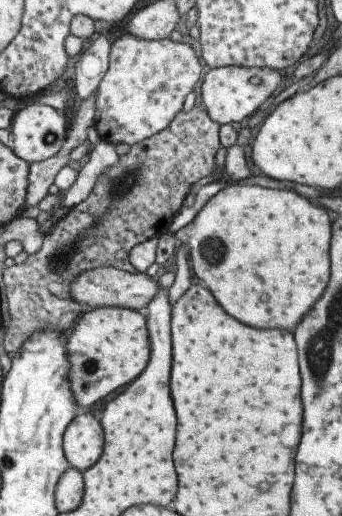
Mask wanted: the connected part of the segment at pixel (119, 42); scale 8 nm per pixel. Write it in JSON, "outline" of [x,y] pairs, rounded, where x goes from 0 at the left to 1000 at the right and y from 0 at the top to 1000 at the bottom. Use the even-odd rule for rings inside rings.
{"outline":[[[363,66],[322,85],[310,141],[281,171],[269,244],[295,271],[322,275],[330,283],[339,277],[371,277],[377,283],[409,277],[474,254],[503,234],[503,227],[532,211],[544,184],[567,172],[579,153],[585,122],[556,87],[535,79],[506,81],[491,72],[433,79]]]}

